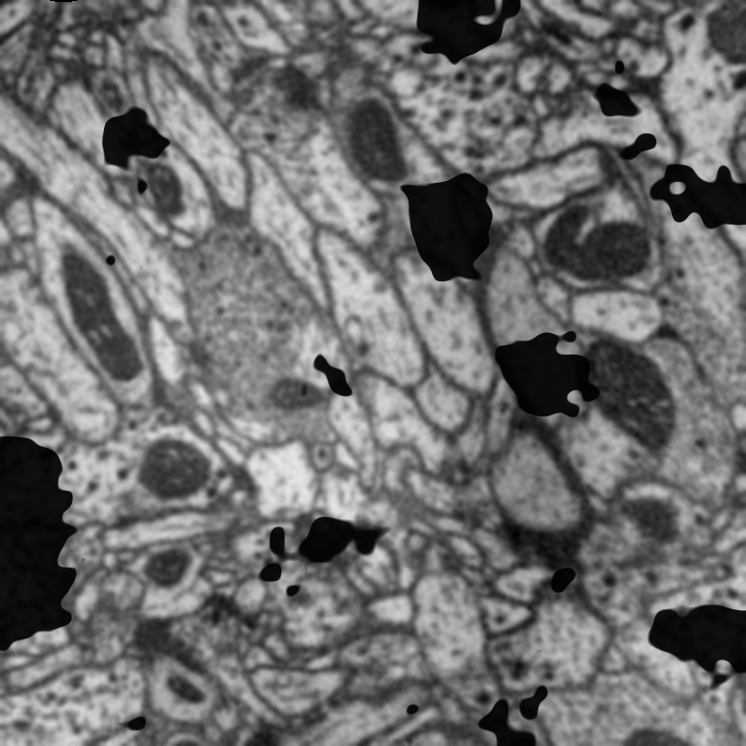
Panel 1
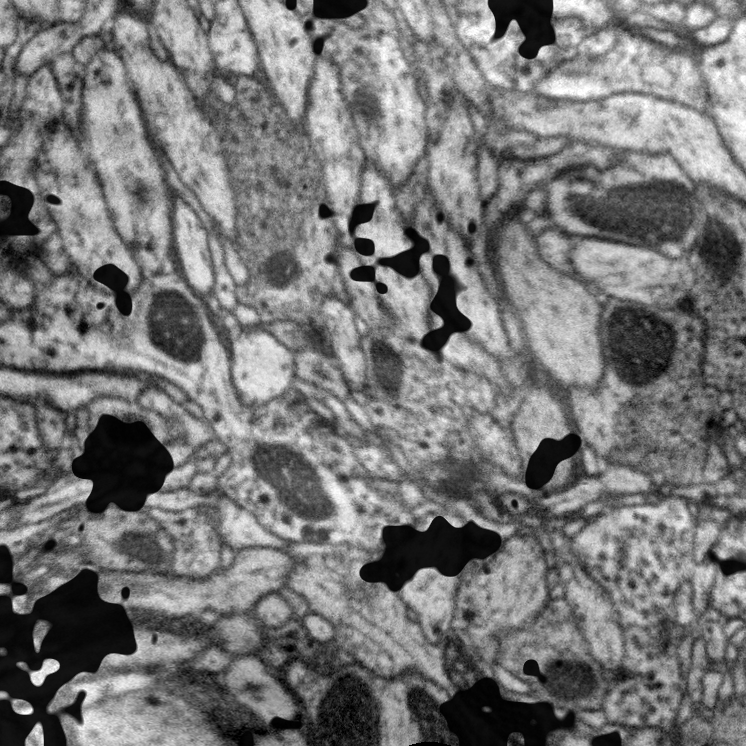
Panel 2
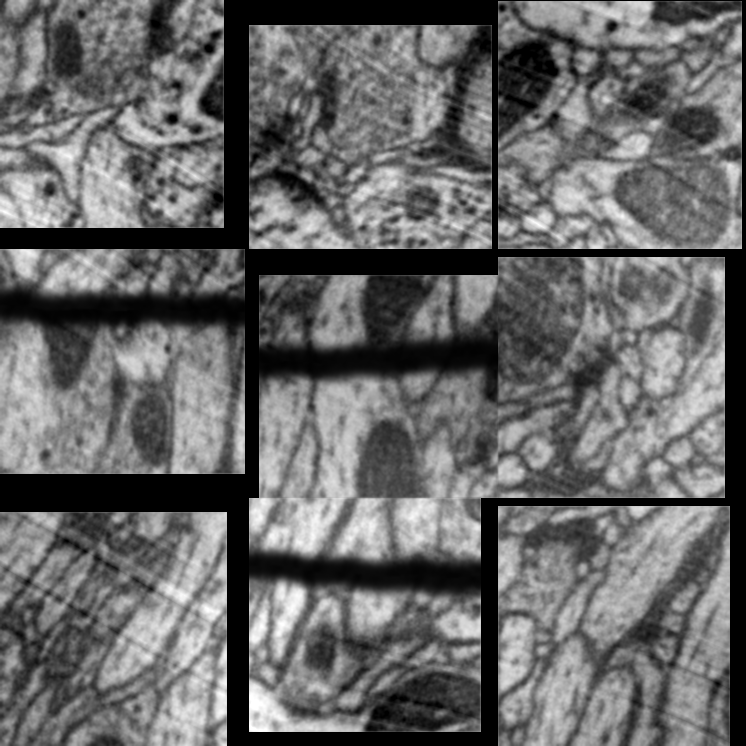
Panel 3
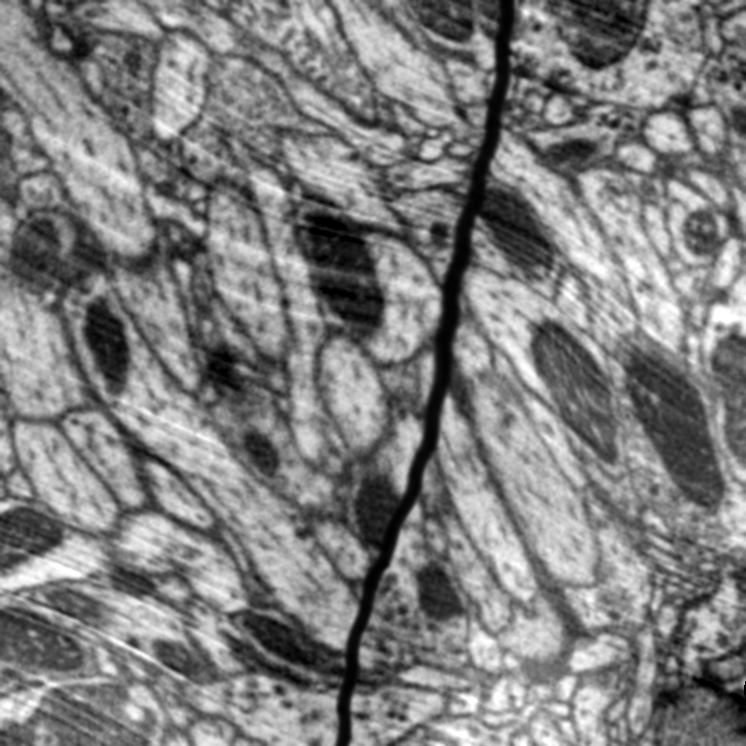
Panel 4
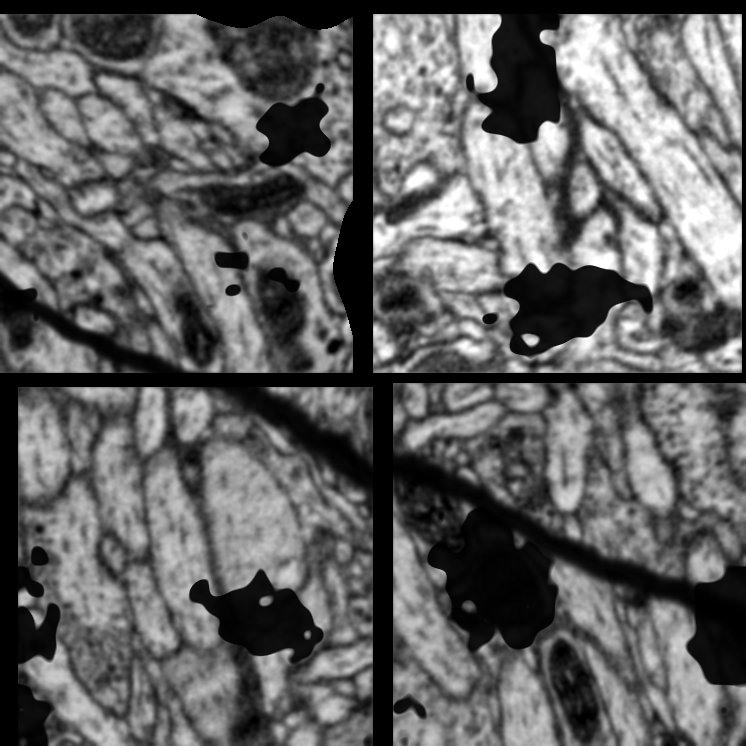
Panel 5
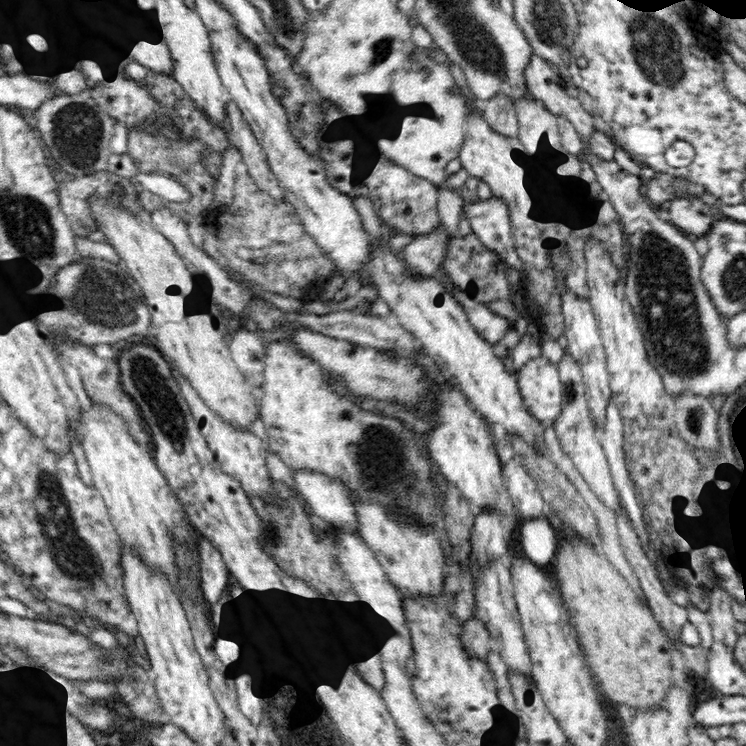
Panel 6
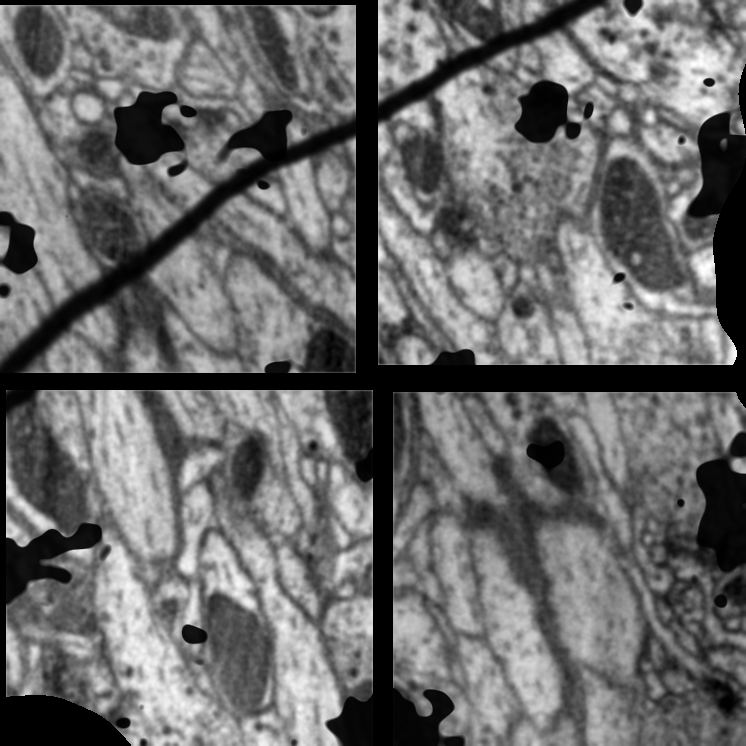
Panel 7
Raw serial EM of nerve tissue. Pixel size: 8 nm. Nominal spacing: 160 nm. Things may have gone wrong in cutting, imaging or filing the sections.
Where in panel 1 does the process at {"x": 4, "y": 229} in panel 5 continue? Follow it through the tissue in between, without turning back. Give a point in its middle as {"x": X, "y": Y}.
{"x": 632, "y": 122}

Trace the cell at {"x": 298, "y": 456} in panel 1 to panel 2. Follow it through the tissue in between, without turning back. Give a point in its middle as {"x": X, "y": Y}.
{"x": 261, "y": 368}

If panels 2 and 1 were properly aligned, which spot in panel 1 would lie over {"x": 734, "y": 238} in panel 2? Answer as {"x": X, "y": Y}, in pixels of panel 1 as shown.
{"x": 693, "y": 270}

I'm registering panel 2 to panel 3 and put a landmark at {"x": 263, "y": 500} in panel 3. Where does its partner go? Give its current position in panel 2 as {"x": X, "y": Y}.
{"x": 222, "y": 135}

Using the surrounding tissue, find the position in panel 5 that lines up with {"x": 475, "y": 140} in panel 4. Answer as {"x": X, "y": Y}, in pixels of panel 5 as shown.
{"x": 74, "y": 166}

